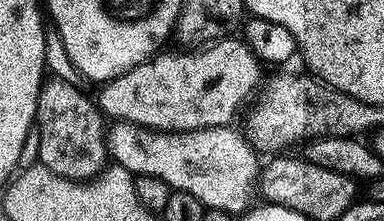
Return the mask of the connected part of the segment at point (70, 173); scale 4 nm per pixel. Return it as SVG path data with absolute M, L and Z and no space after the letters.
M50 76L42 81L37 100L37 119L35 122L35 145L37 141L36 160L51 172L69 180L87 181L94 178L107 165L107 125L98 102L93 101L81 90L80 84L65 81L61 77Z

